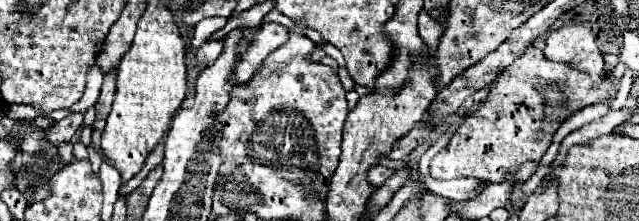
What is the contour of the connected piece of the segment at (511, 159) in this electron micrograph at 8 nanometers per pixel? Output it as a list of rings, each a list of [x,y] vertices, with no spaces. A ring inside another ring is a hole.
[[[530,45],[526,53],[514,61],[514,65],[504,69],[494,89],[480,103],[480,109],[474,115],[466,117],[466,121],[458,127],[448,147],[442,149],[430,161],[430,175],[434,179],[476,177],[484,183],[490,183],[490,181],[502,181],[506,173],[520,167],[526,161],[540,161],[546,149],[550,147],[560,122],[564,122],[568,116],[588,105],[606,103],[608,99],[616,97],[620,83],[608,81],[610,73],[612,67],[606,65],[602,83],[594,83],[588,73],[576,71],[562,63],[552,63],[544,57],[542,49]],[[540,79],[554,81],[558,87],[562,87],[565,102],[558,117],[551,114],[553,125],[541,125],[546,119],[546,97],[540,91],[540,83],[538,83]]]

